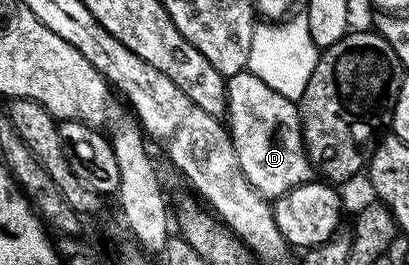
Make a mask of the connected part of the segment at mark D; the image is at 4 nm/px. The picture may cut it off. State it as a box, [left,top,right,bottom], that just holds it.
[225,69,313,200]

